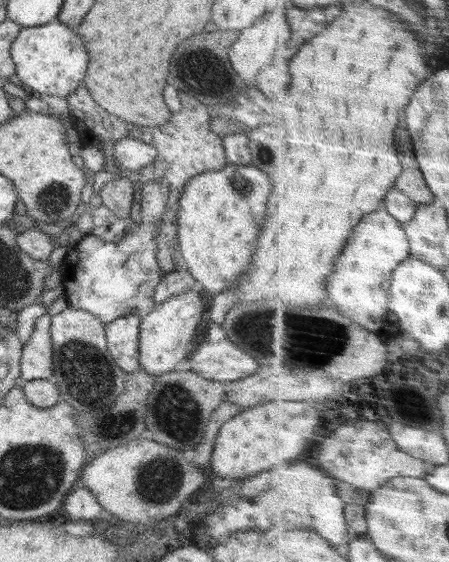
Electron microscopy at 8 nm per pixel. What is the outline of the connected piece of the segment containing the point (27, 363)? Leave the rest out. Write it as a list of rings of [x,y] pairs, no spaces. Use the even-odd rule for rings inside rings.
[[[50,314],[38,317],[31,338],[23,345],[20,365],[21,377],[26,381],[52,380],[54,355],[50,326]]]

